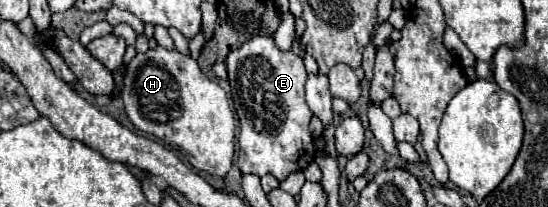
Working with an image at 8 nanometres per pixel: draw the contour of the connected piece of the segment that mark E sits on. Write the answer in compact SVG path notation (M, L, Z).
M258 35L234 49L228 59L228 81L240 117L238 167L244 175L274 175L284 181L294 171L304 171L316 157L316 143L310 131L312 111L304 99L306 69L302 57L280 51L272 37Z

